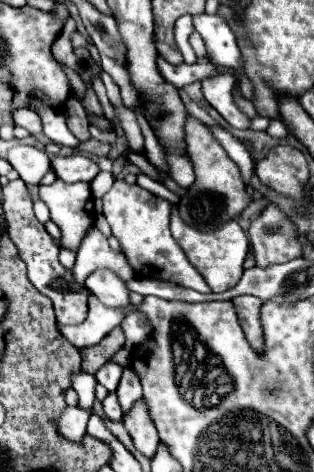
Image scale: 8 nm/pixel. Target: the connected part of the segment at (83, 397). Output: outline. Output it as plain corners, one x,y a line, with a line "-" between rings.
78,372
72,376
72,388
78,392
78,406
80,408
92,408
96,384
98,384
98,380
92,374

